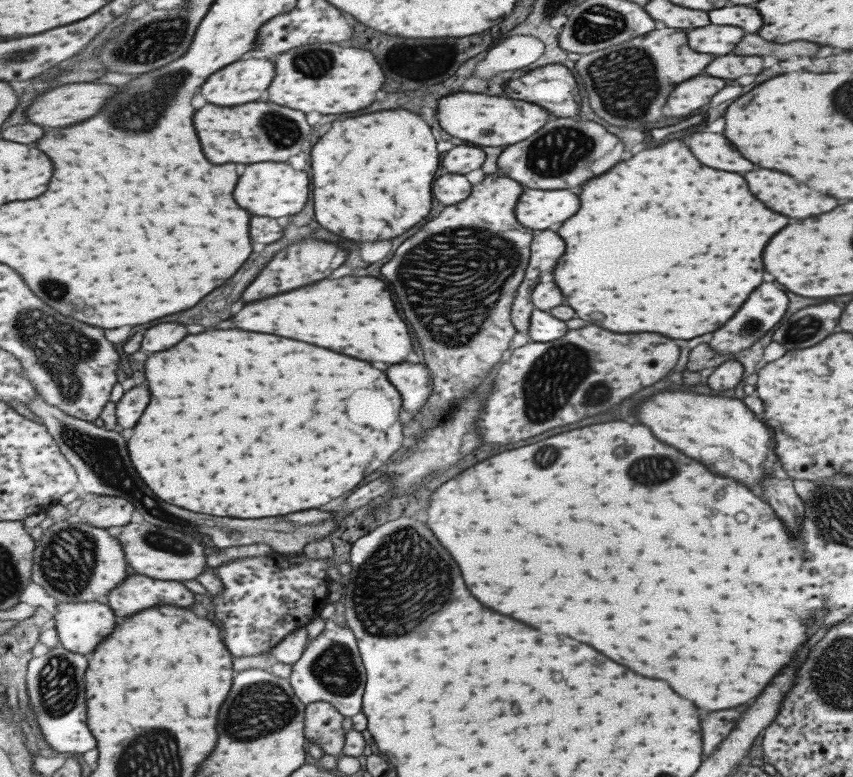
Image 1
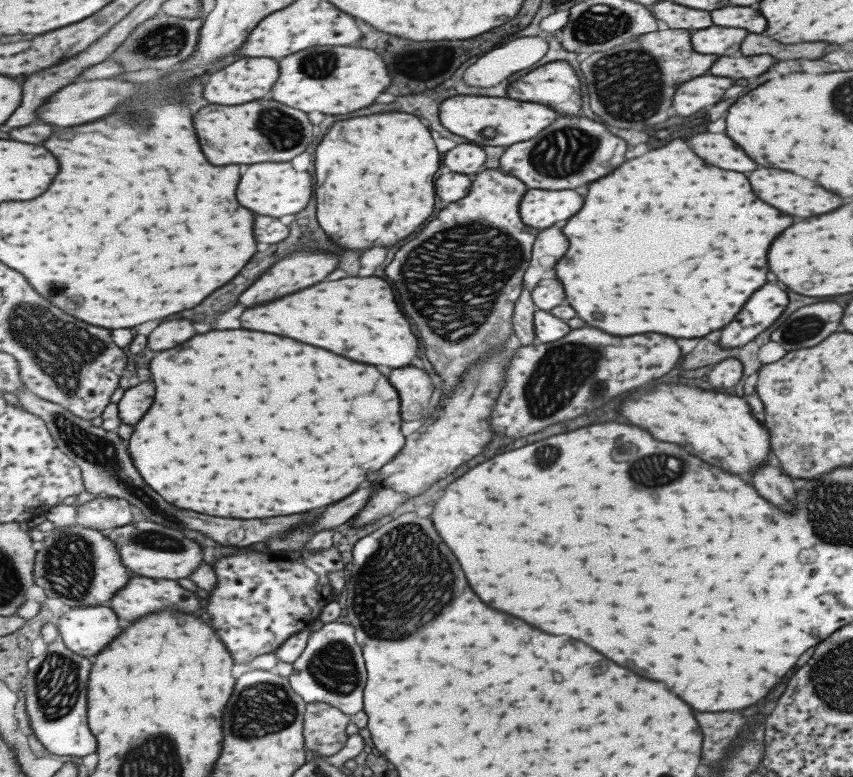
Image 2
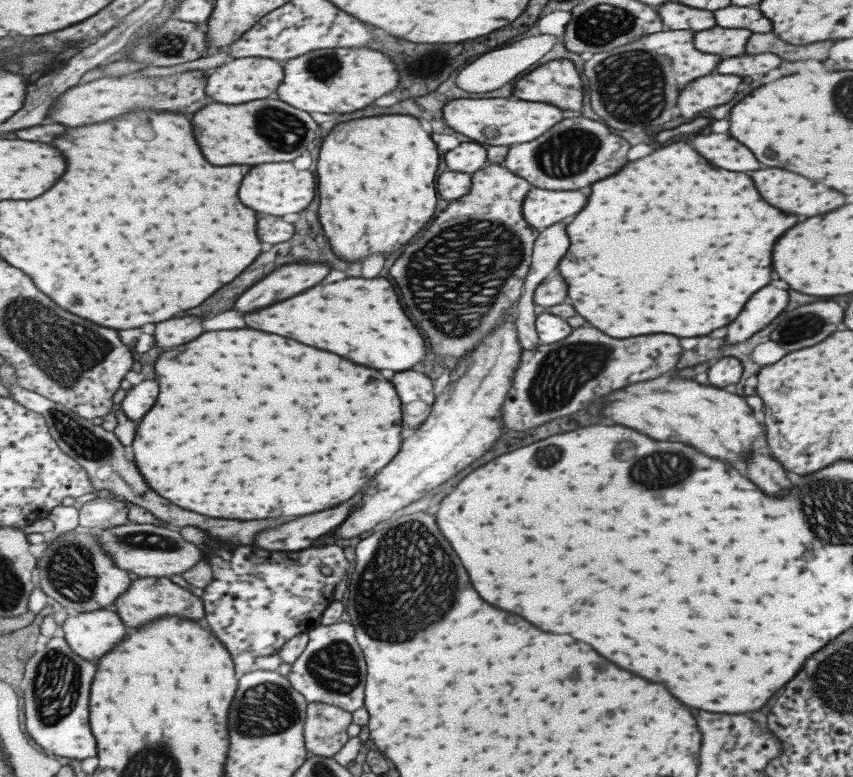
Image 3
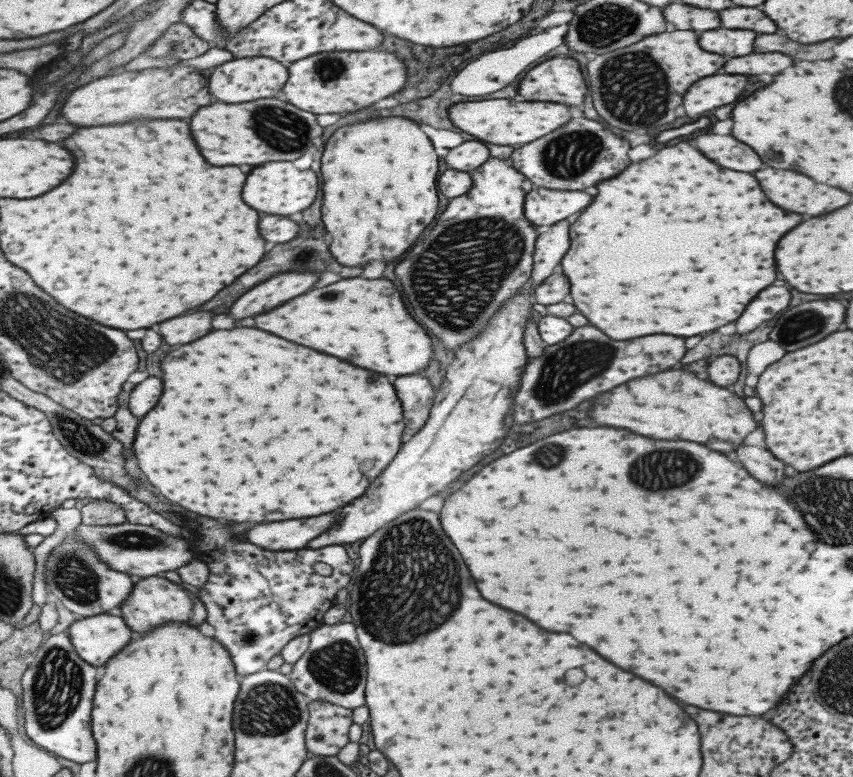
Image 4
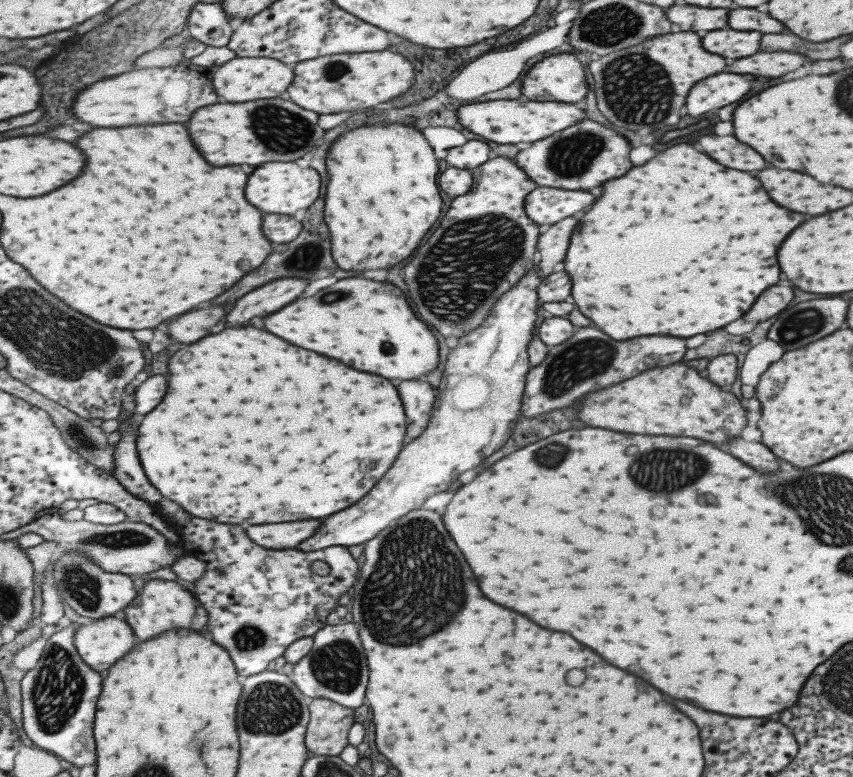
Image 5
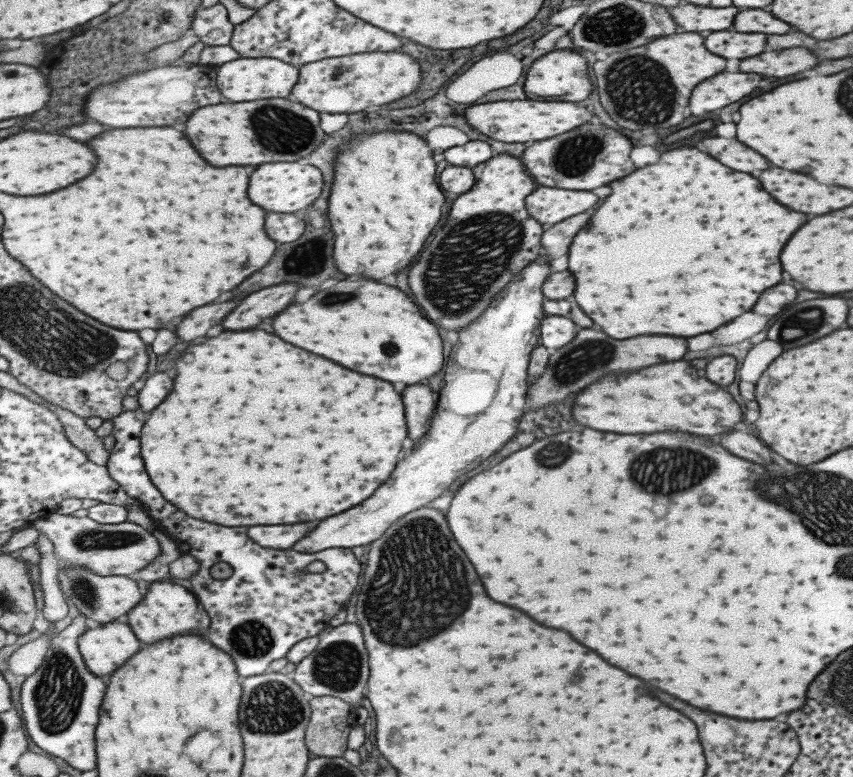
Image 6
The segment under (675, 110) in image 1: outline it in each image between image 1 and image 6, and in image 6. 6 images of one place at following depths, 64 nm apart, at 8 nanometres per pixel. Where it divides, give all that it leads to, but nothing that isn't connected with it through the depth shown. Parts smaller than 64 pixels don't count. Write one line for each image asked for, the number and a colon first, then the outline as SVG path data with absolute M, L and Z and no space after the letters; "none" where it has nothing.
2: M699 76L675 90L673 96L673 110L677 116L691 116L705 106L717 104L725 90L731 88L735 80L731 78L717 78L717 76Z
3: M709 74L709 76L697 78L689 82L689 86L685 86L685 90L681 90L681 94L677 96L679 114L685 118L695 118L703 110L721 106L735 96L739 84L741 84L741 78L729 76L729 74L727 76Z
4: M713 74L709 78L701 78L693 86L689 86L689 90L685 92L685 98L683 98L685 116L699 118L707 110L729 104L729 102L733 102L733 100L737 100L741 96L741 90L745 86L747 86L747 76L739 76L739 74Z
5: M715 74L693 86L685 98L689 116L701 116L703 112L727 106L741 100L755 84L755 76L749 74Z
6: M721 72L713 78L697 84L689 98L689 108L693 116L719 110L731 102L741 100L757 90L761 74L741 74L741 72Z

